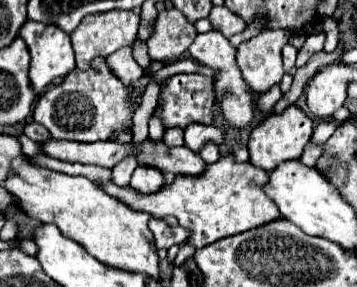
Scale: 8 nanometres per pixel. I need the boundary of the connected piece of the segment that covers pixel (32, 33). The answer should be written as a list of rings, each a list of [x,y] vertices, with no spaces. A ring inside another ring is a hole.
[[[27,20],[23,24],[23,30],[19,30],[19,36],[27,42],[27,48],[29,48],[29,54],[31,54],[29,82],[31,82],[31,90],[37,96],[41,96],[47,90],[47,86],[51,86],[61,74],[69,74],[75,68],[75,56],[73,56],[69,34],[65,34],[57,26]]]

